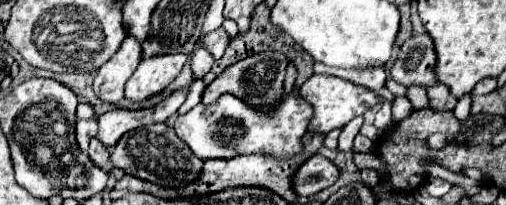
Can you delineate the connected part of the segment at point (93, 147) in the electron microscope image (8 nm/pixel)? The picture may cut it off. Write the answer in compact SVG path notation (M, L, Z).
M91 137L91 141L89 141L87 155L89 155L89 159L91 159L97 167L101 167L101 169L107 172L111 172L113 169L113 165L109 163L109 151L105 151L105 149L95 141L95 137Z

